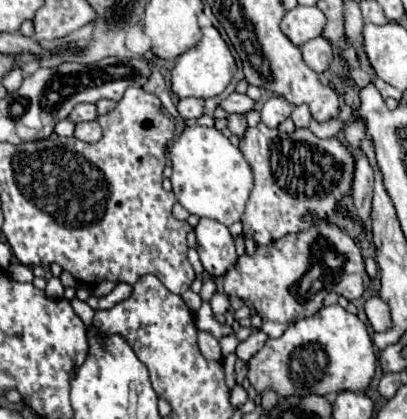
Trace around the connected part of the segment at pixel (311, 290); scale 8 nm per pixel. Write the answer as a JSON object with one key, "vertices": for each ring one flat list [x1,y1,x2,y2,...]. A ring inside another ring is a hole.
{"vertices":[[311,213,311,227,301,233,289,233,269,245,257,245,253,255,241,255,225,273,225,293,253,303,263,319,261,331,269,337,281,337,295,321,311,317,323,307,327,293,337,293,347,301,363,295,363,255,359,245,337,225]]}

